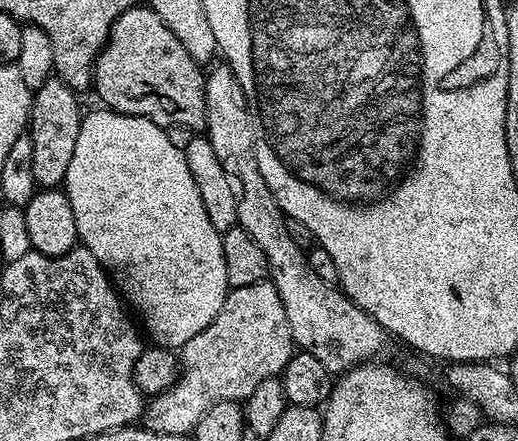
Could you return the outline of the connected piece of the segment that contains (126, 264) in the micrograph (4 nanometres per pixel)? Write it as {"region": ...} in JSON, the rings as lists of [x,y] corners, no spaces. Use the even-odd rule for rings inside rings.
{"region":[[[98,107],[95,113],[88,114],[87,112],[81,118],[76,147],[64,182],[64,192],[72,203],[72,215],[76,215],[79,242],[85,249],[92,251],[92,255],[96,255],[103,269],[110,274],[114,287],[124,298],[125,304],[131,310],[134,308],[142,316],[141,328],[145,332],[146,329],[150,332],[150,337],[154,340],[151,342],[155,346],[175,351],[181,350],[182,346],[188,343],[188,339],[200,335],[200,331],[204,331],[204,327],[208,327],[208,323],[216,319],[220,307],[224,307],[224,299],[230,289],[224,267],[222,234],[216,231],[216,227],[212,227],[212,222],[208,219],[208,211],[204,211],[204,199],[200,199],[200,191],[196,191],[196,179],[192,179],[192,171],[188,171],[188,159],[185,152],[170,142],[163,126],[152,123],[147,117],[117,113],[115,109],[105,107]]]}

